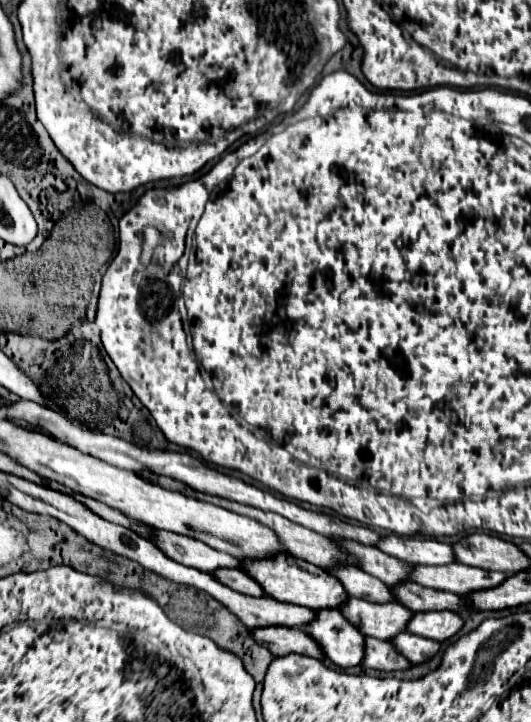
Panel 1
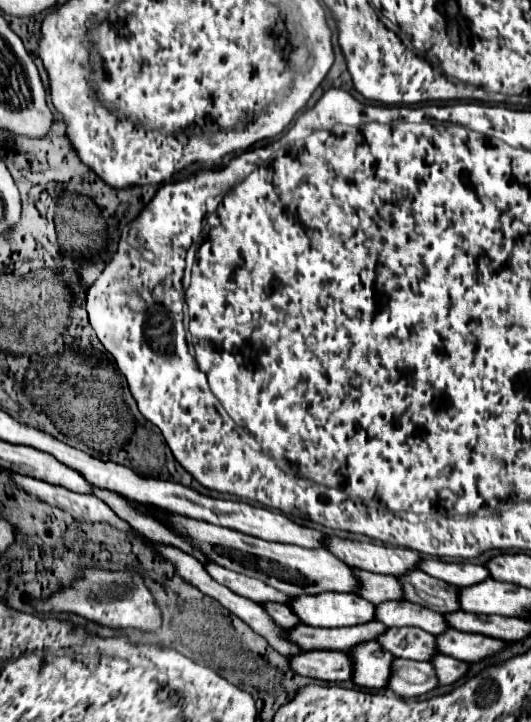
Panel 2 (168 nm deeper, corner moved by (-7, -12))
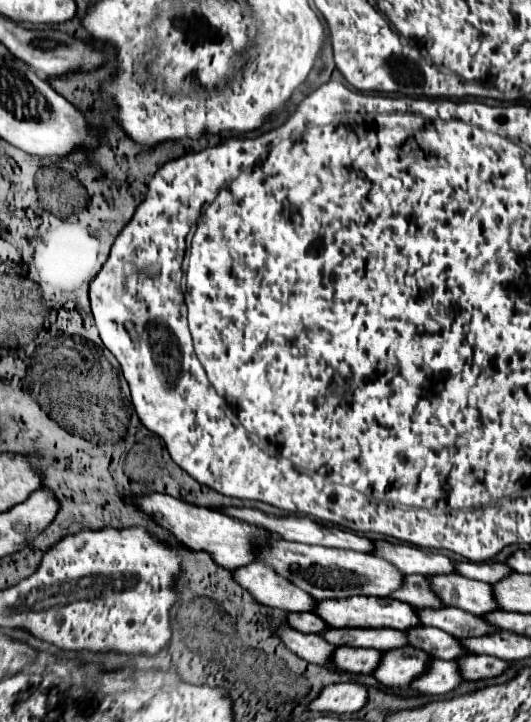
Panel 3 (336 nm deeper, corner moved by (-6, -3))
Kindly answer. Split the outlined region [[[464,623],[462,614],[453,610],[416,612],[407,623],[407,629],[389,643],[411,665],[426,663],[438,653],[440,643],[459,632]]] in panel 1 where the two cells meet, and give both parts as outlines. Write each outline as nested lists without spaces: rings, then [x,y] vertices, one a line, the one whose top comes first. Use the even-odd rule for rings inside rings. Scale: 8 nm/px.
[[[453,610],[416,612],[407,623],[407,631],[415,636],[442,643],[454,636],[463,627],[463,616]]]
[[[407,630],[402,634],[396,635],[389,643],[396,647],[398,653],[405,656],[411,665],[426,663],[429,659],[438,653],[440,643],[422,636],[415,636]]]

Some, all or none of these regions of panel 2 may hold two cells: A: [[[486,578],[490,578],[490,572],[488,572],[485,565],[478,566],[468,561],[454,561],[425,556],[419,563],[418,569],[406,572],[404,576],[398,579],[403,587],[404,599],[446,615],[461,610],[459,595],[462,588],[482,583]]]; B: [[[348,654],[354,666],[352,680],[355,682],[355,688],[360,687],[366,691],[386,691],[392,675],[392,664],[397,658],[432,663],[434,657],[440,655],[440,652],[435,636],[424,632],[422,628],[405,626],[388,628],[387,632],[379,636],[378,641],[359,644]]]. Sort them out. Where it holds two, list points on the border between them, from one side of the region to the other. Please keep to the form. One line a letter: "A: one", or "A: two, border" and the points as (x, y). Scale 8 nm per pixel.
A: two, border (418, 569), (422, 569), (434, 577), (452, 583), (460, 589)
B: two, border (377, 641), (387, 649), (396, 658)

